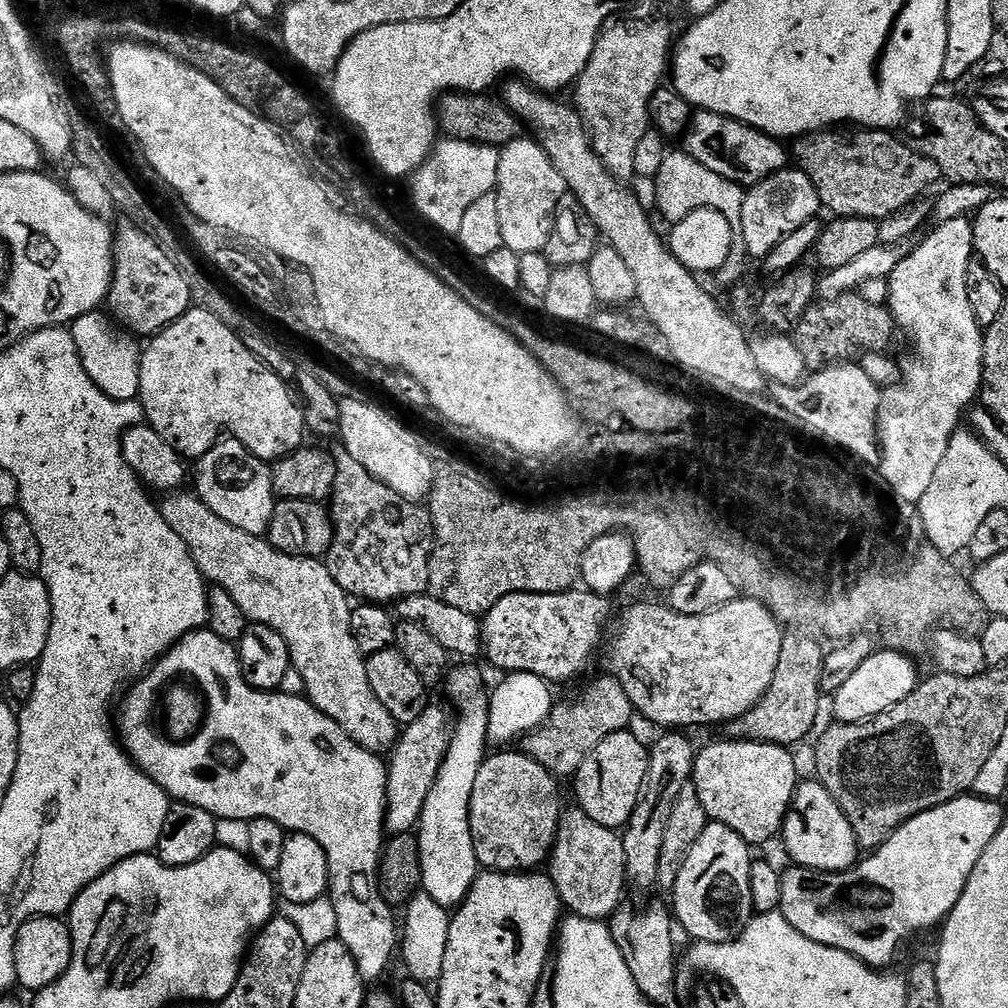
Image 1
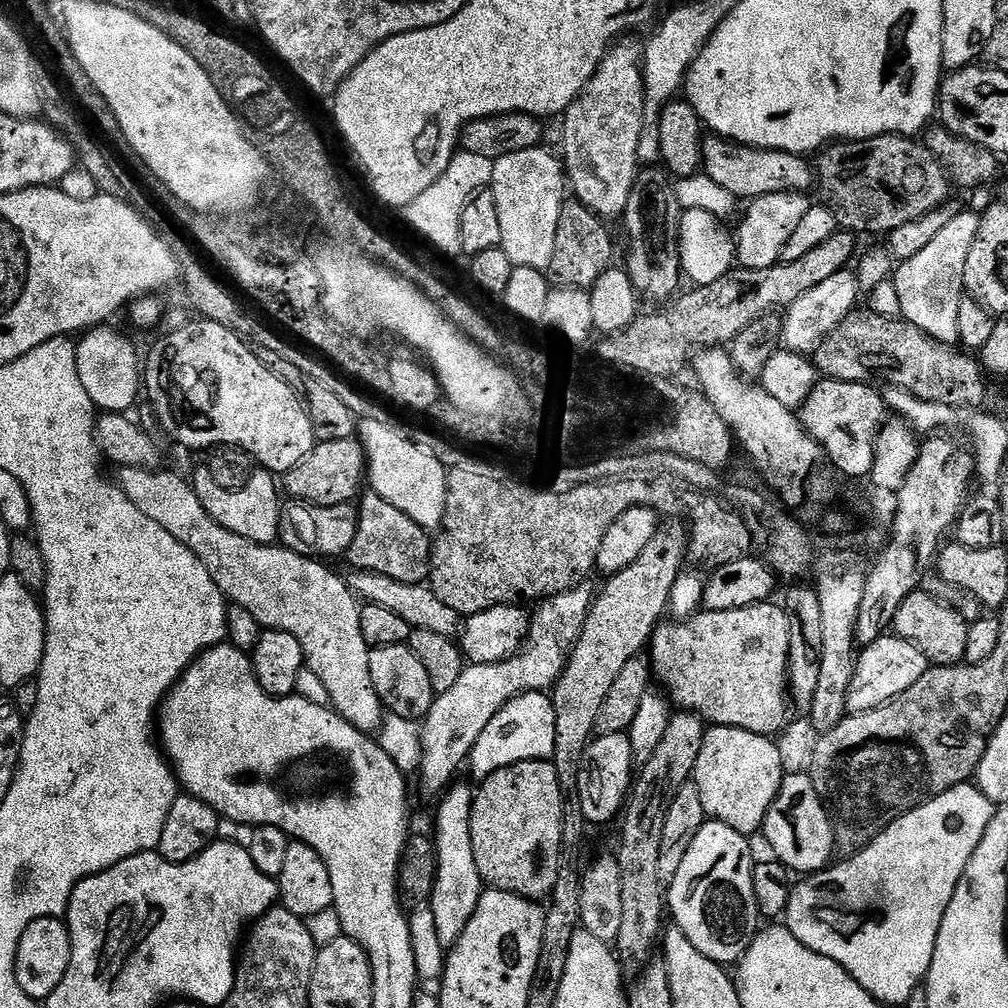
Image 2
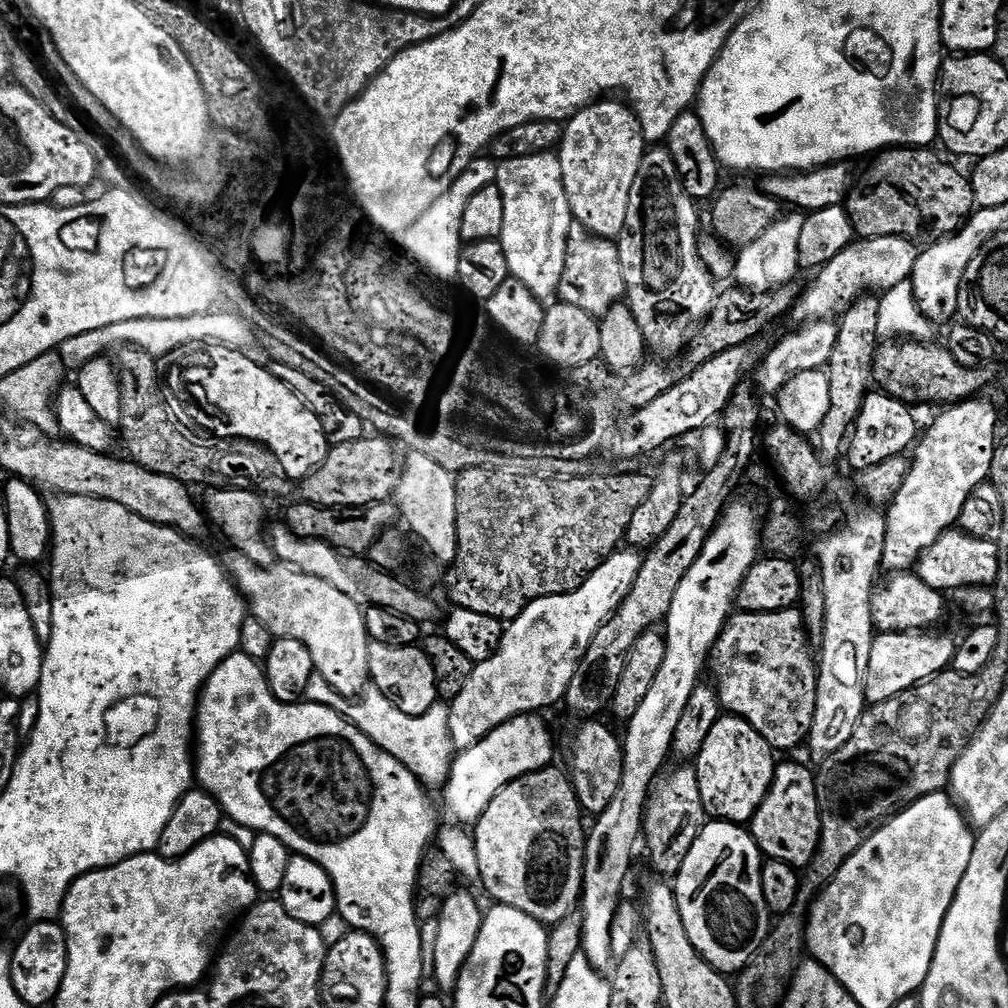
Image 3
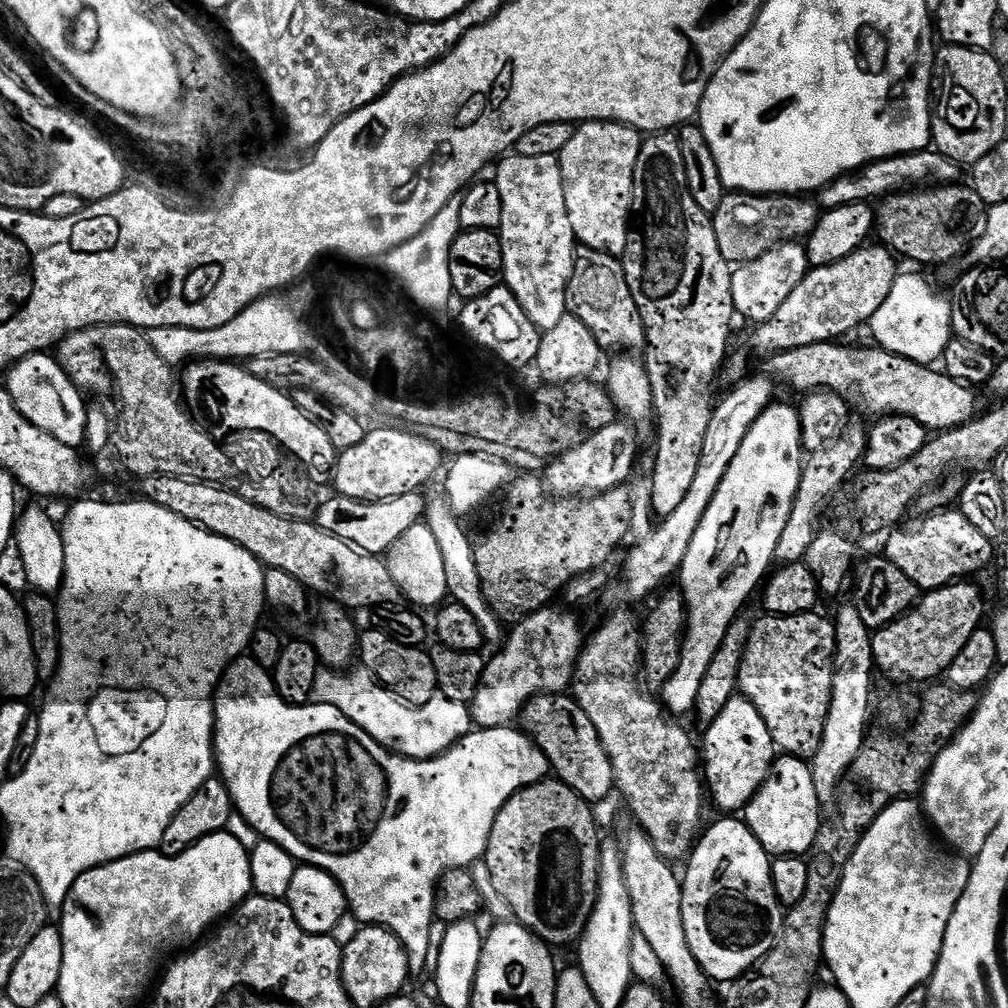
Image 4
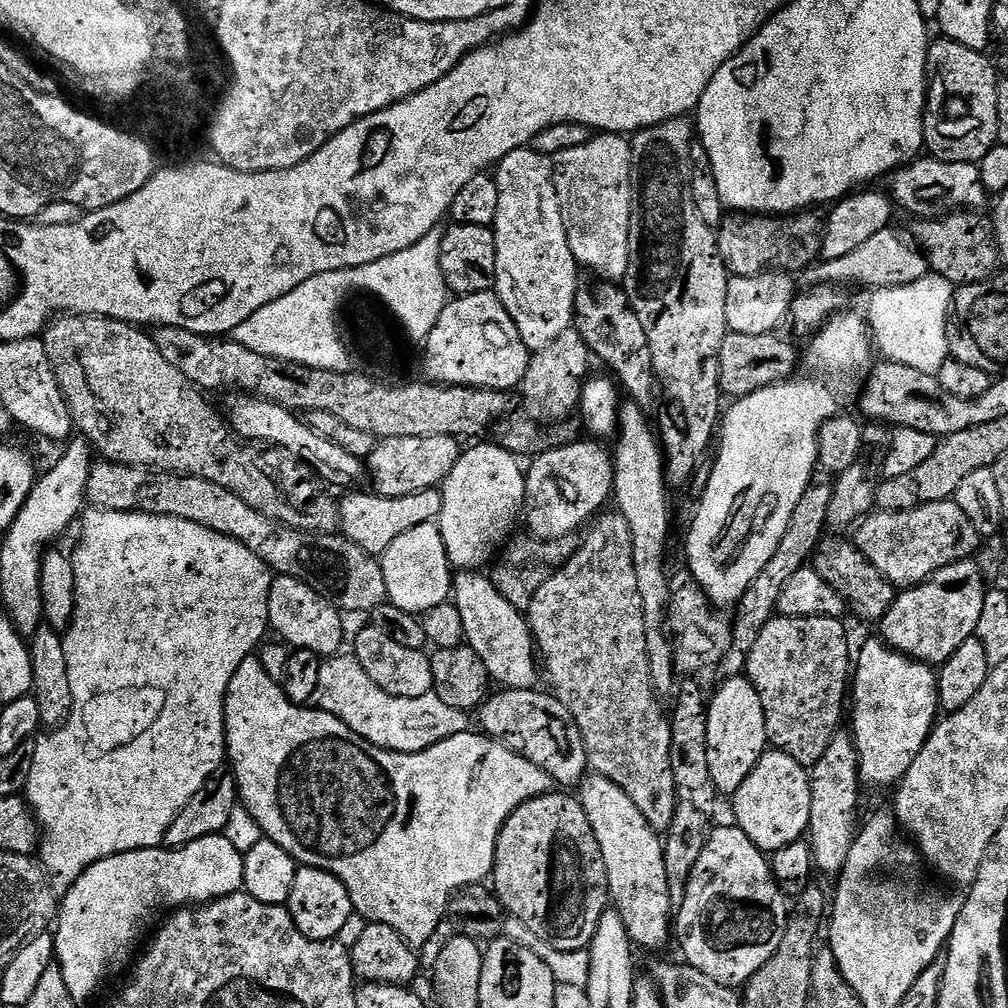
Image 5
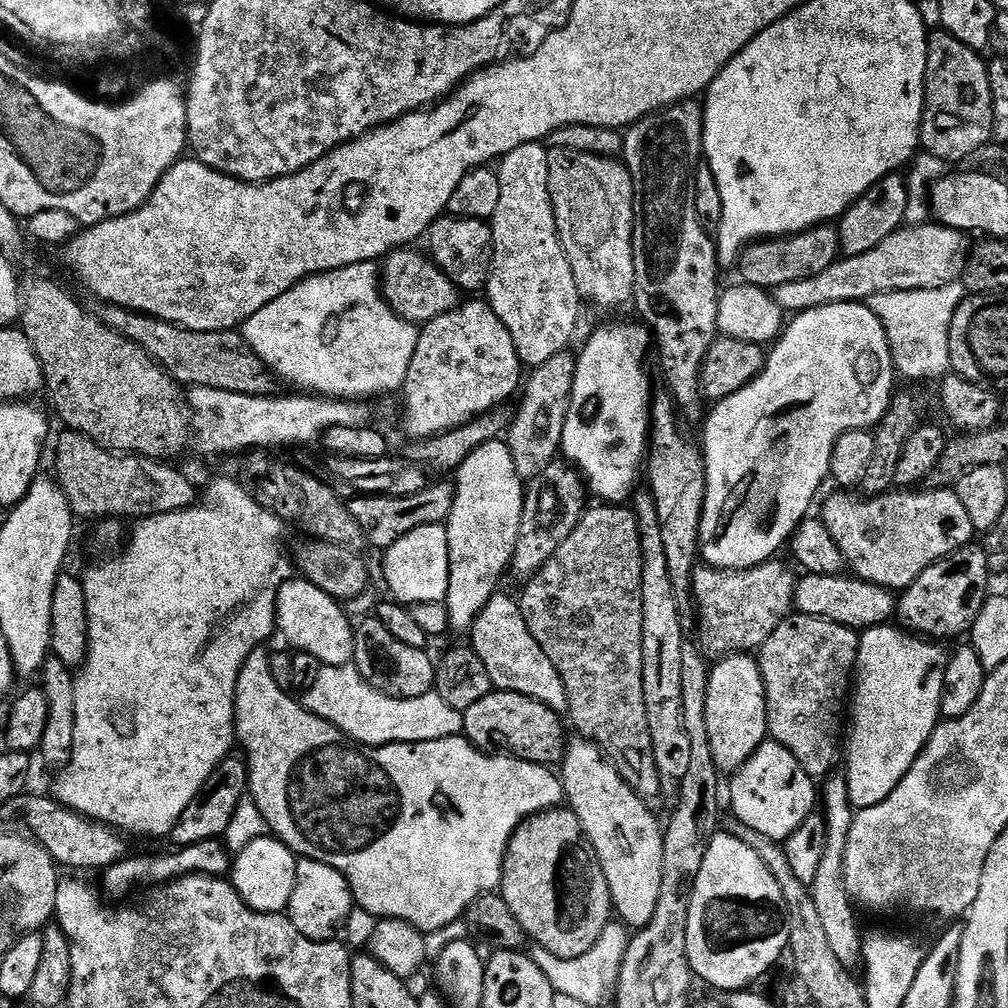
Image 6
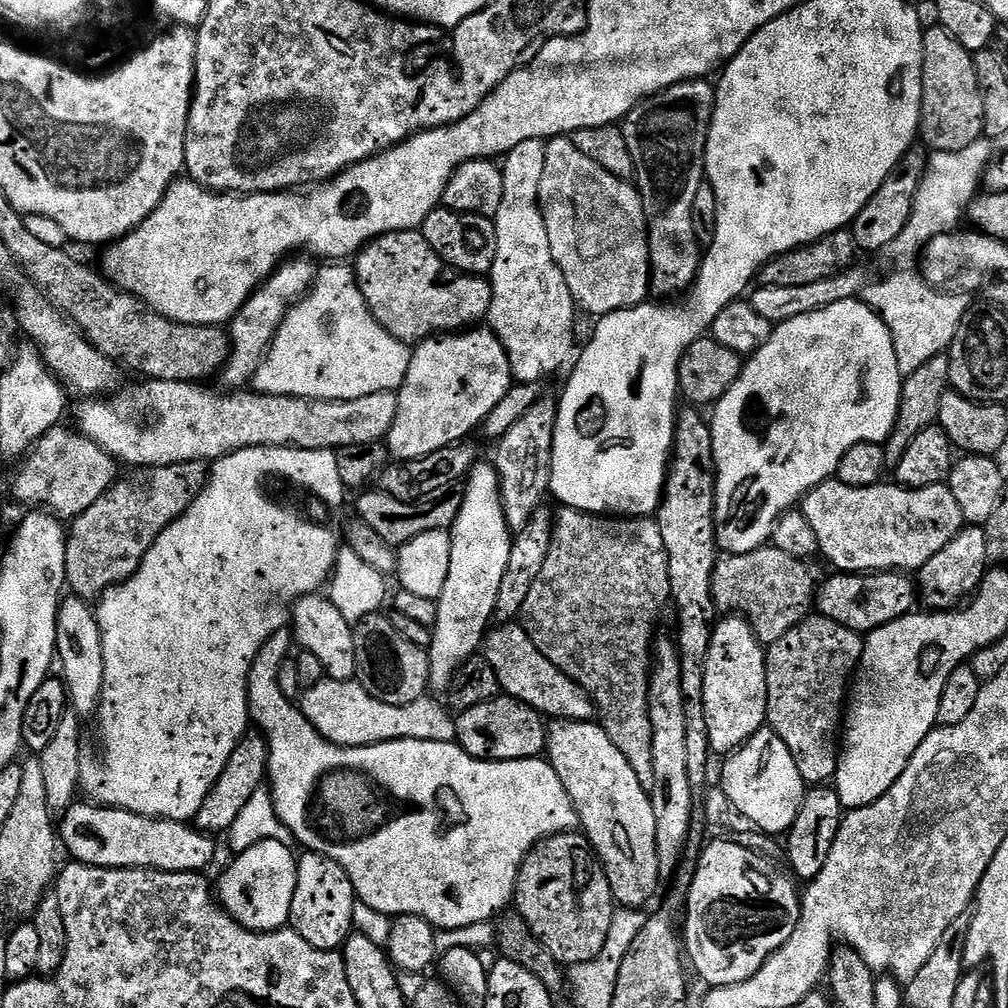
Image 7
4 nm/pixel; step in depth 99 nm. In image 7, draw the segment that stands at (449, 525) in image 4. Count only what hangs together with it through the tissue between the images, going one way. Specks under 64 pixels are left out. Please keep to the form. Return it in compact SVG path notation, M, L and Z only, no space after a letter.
M519 623L493 627L482 645L482 655L490 662L494 674L498 674L501 693L522 701L541 716L553 721L592 720L596 716L595 705L592 698L586 694L586 690L582 690L579 684L562 674L558 666L548 661L540 653L538 646L530 642L526 630Z

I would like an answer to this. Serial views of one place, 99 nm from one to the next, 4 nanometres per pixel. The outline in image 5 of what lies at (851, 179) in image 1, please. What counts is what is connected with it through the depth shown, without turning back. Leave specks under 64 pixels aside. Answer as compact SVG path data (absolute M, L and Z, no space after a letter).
M976 210L951 212L939 220L917 219L911 235L921 252L928 258L928 267L935 275L946 278L953 286L977 284L989 280L998 271L996 265L996 233L991 219Z

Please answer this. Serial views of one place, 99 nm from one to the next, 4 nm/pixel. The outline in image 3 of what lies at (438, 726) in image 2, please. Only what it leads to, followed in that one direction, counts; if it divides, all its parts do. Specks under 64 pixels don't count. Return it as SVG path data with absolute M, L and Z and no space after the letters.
M626 548L617 550L617 552L611 555L606 562L598 566L598 570L596 570L594 574L592 574L590 578L578 588L578 590L567 592L566 594L550 595L547 598L535 599L534 602L522 612L522 614L516 616L512 621L509 621L509 624L504 629L503 638L500 639L498 650L490 658L479 661L473 667L469 681L463 686L461 693L450 702L448 708L448 721L450 722L450 734L452 735L453 749L463 750L470 746L474 746L482 738L486 738L488 734L493 732L498 726L512 720L516 716L531 715L537 712L542 712L542 709L544 708L548 708L558 702L560 704L565 699L572 678L574 678L578 665L584 657L586 649L590 646L592 638L594 638L601 625L603 625L603 623L605 623L605 621L607 621L607 619L609 619L615 611L620 608L622 603L625 602L625 598L629 595L634 582L636 582L636 578L641 570L642 562L643 557L637 551Z

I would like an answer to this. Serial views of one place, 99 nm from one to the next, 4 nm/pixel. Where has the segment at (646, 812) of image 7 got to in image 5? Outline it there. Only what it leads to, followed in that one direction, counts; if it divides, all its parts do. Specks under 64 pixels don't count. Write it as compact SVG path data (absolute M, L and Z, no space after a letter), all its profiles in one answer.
M592 774L579 785L578 799L590 818L594 838L602 850L602 862L606 866L608 895L614 909L621 916L633 945L644 948L660 948L674 932L674 909L670 898L670 886L666 882L664 845L655 828L646 822L642 810L630 802L626 790L622 790L610 778Z

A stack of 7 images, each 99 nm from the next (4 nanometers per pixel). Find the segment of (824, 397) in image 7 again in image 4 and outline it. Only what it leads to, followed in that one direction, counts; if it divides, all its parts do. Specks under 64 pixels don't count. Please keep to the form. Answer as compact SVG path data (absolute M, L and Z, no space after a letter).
M773 403L750 426L745 440L738 447L738 452L730 462L678 571L678 588L683 595L684 606L688 609L688 622L678 670L674 670L674 674L662 685L663 707L673 717L680 718L683 712L691 713L695 709L698 686L702 686L706 669L710 667L718 646L722 646L722 638L726 638L726 630L730 630L737 616L745 611L744 603L751 598L752 591L756 587L757 591L765 583L776 560L778 538L782 538L782 530L786 530L786 518L790 518L801 467L802 433L799 411L793 405L791 408L788 404Z

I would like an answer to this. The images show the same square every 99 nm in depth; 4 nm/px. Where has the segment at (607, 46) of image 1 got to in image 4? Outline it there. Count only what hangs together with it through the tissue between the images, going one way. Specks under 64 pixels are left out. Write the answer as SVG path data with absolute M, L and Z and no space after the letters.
M592 118L589 121L589 124L581 123L577 127L574 138L570 138L566 150L562 150L559 155L562 182L566 190L566 214L570 214L570 226L574 226L576 239L583 247L593 248L620 258L623 257L628 241L634 170L638 162L642 136L636 129L625 124L616 124L612 120Z

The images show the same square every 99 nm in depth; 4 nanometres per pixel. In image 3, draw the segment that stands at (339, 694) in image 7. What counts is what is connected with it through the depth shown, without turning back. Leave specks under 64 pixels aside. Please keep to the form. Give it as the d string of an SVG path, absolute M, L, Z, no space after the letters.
M318 675L310 678L306 700L310 704L324 704L338 715L346 717L353 726L362 730L362 734L369 736L386 754L398 758L398 762L402 762L402 766L406 766L410 774L419 778L425 789L440 790L448 783L448 776L452 772L454 749L448 721L449 709L443 703L438 702L421 716L402 714L402 710L398 710L398 706L394 706L394 702L390 702L386 694L368 690L356 699L339 696Z

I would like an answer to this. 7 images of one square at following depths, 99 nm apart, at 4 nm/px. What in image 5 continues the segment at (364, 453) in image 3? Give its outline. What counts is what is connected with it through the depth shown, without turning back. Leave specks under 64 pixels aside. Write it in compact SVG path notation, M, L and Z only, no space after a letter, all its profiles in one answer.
M434 434L430 438L390 438L377 443L368 455L366 472L377 496L402 498L427 488L440 488L460 460L462 444L455 436Z

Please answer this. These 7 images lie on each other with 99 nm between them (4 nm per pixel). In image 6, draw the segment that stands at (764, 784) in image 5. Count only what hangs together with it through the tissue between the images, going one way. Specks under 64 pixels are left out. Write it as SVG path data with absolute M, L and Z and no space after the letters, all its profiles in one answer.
M767 739L754 750L754 754L731 777L732 816L742 821L750 830L766 834L771 840L785 841L808 816L813 815L818 804L818 788L813 777L798 766L798 758L774 739Z

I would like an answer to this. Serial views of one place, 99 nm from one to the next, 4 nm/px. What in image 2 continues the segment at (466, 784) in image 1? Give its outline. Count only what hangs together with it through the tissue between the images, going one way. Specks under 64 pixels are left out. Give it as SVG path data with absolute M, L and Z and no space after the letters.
M459 782L453 783L447 789L444 801L436 812L436 889L432 892L430 909L437 923L438 938L445 946L455 945L462 932L474 918L474 910L480 901L482 881L480 871L474 862L474 846L470 842L470 814L472 813L473 789Z

